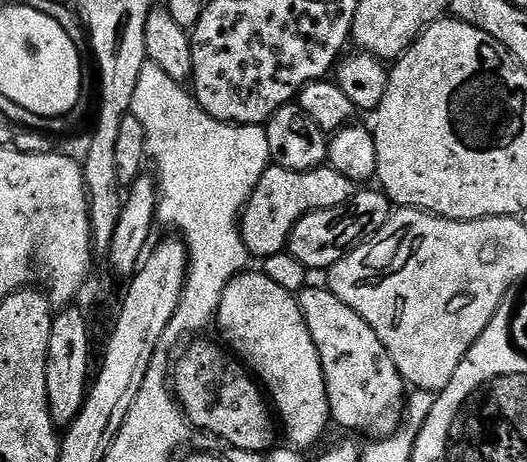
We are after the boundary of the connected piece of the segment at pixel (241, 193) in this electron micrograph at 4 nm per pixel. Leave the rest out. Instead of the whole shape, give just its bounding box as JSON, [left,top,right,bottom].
[131,61,272,342]

